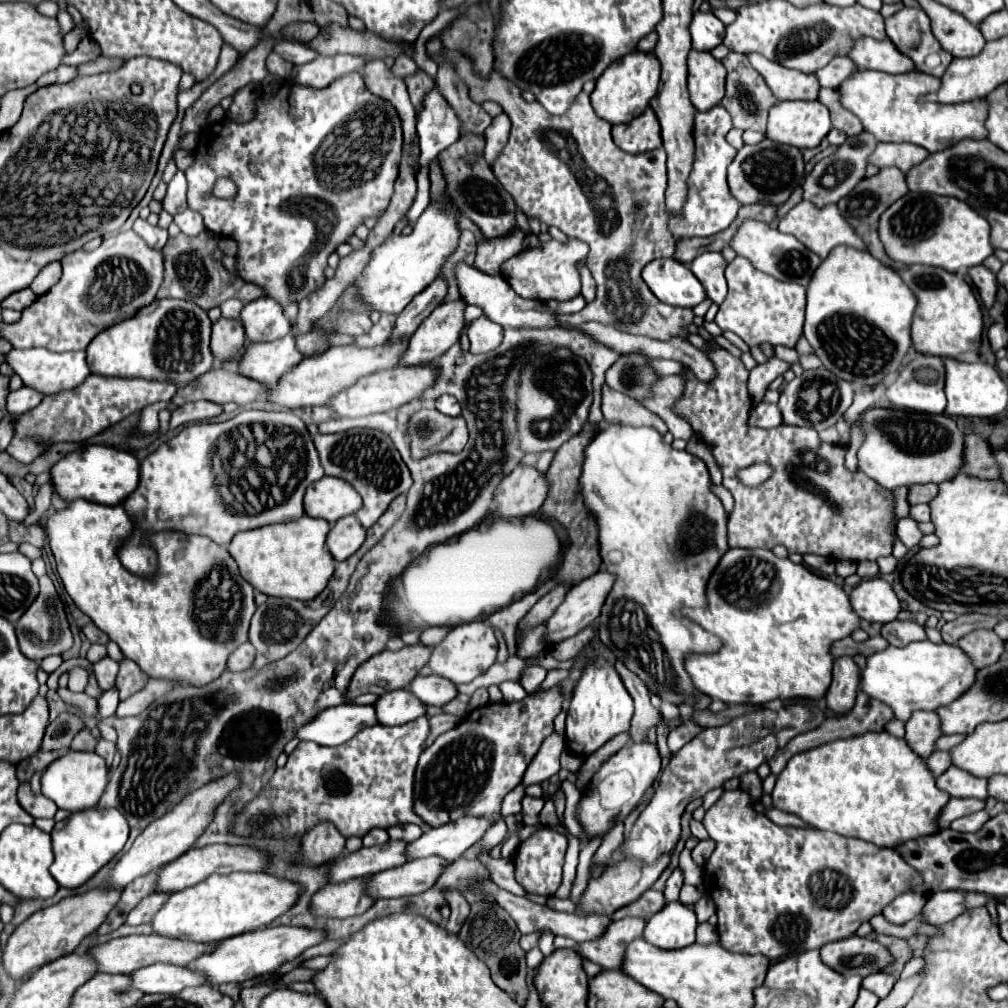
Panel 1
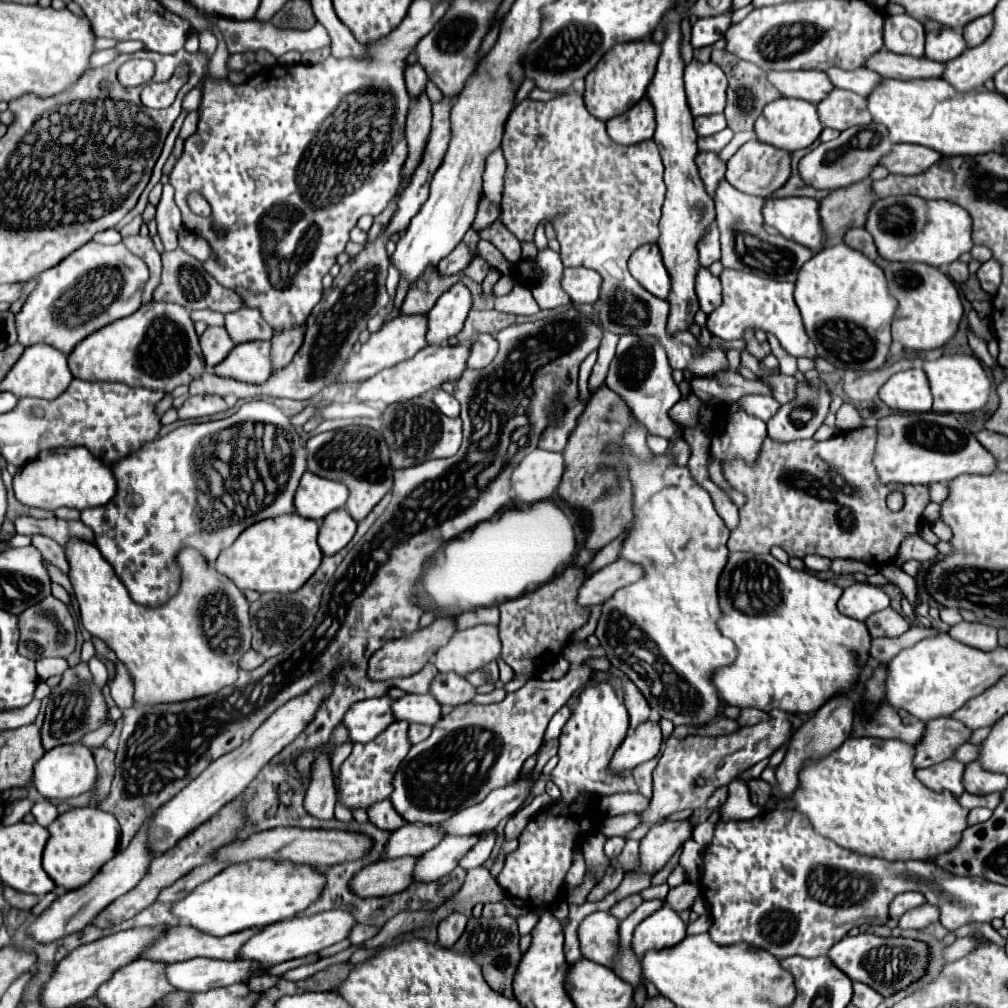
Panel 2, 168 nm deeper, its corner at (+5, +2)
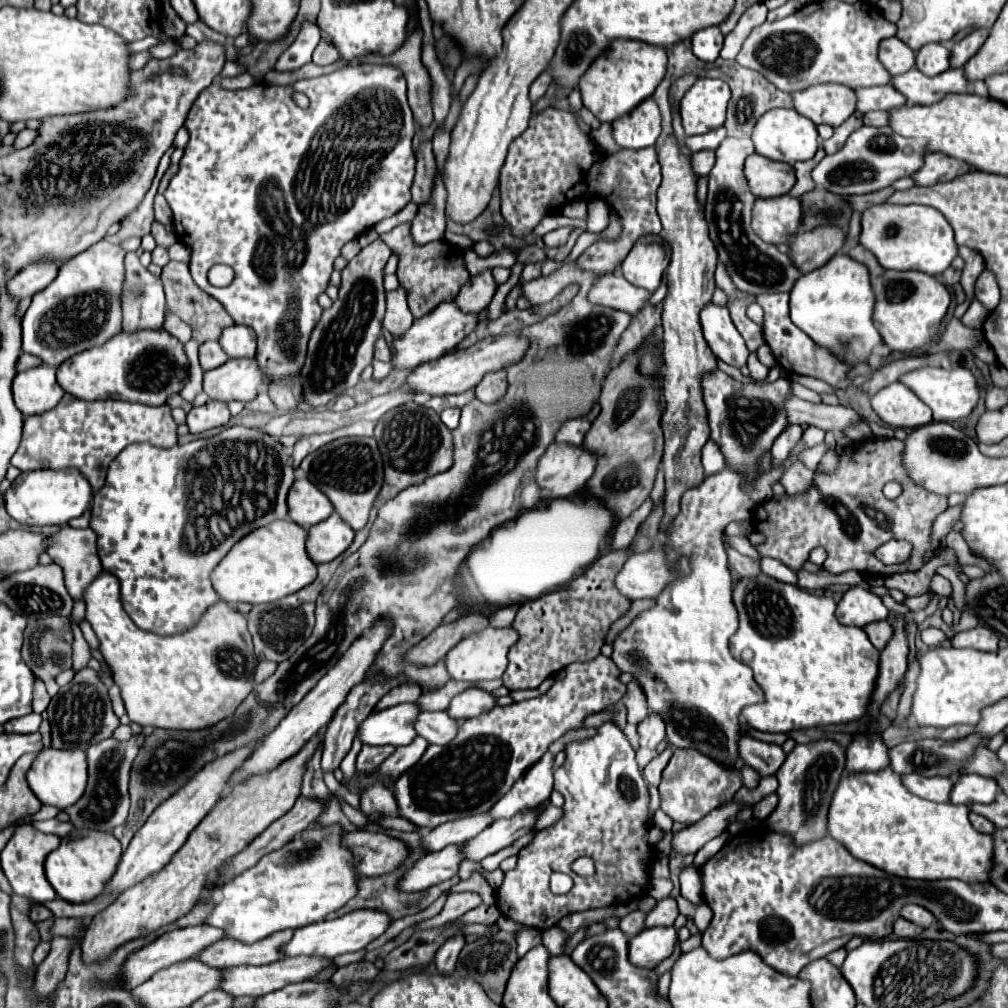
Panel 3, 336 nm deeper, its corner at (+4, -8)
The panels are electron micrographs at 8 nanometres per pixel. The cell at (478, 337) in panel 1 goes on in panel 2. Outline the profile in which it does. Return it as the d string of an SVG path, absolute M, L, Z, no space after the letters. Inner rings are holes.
M478 334L472 350L470 350L470 358L468 358L468 366L470 368L482 368L488 366L488 362L494 358L494 354L498 352L498 342L492 334Z

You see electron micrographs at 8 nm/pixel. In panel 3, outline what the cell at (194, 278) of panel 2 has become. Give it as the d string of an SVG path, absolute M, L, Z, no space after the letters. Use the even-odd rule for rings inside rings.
M169 262L163 268L163 272L161 272L161 282L163 282L165 296L167 296L167 306L171 308L173 314L177 314L183 322L187 322L191 326L193 340L197 340L199 344L203 344L207 340L219 340L221 330L233 324L231 316L227 316L223 306L215 298L211 298L203 290L199 290L199 286L191 280L187 264L183 264L183 262Z

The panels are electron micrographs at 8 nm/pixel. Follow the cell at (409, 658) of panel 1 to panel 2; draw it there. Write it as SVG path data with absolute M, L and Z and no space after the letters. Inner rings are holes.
M436 618L430 626L416 630L414 634L404 636L400 640L388 642L386 646L382 646L380 650L376 650L370 656L368 678L374 682L382 682L382 680L392 680L392 678L406 678L406 676L420 672L424 668L424 664L428 664L432 660L436 650L442 648L450 640L452 634L454 634L454 618Z

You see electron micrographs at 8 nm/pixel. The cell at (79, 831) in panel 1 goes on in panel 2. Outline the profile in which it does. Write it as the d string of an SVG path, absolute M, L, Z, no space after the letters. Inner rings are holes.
M96 806L70 808L48 826L48 832L50 838L44 848L44 870L58 886L66 890L88 884L98 874L98 870L116 856L118 850L118 820L114 814L108 814Z

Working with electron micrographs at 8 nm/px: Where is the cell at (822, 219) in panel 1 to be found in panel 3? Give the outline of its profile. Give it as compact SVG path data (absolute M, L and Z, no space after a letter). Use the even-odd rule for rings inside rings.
M783 194L775 198L757 198L751 210L751 226L755 234L771 244L787 244L791 234L799 230L801 204L797 198Z

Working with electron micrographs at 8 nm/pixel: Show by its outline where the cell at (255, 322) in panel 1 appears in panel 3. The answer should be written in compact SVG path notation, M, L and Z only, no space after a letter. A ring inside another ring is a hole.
M229 326L219 338L221 348L229 358L253 358L255 356L255 332L247 326Z

